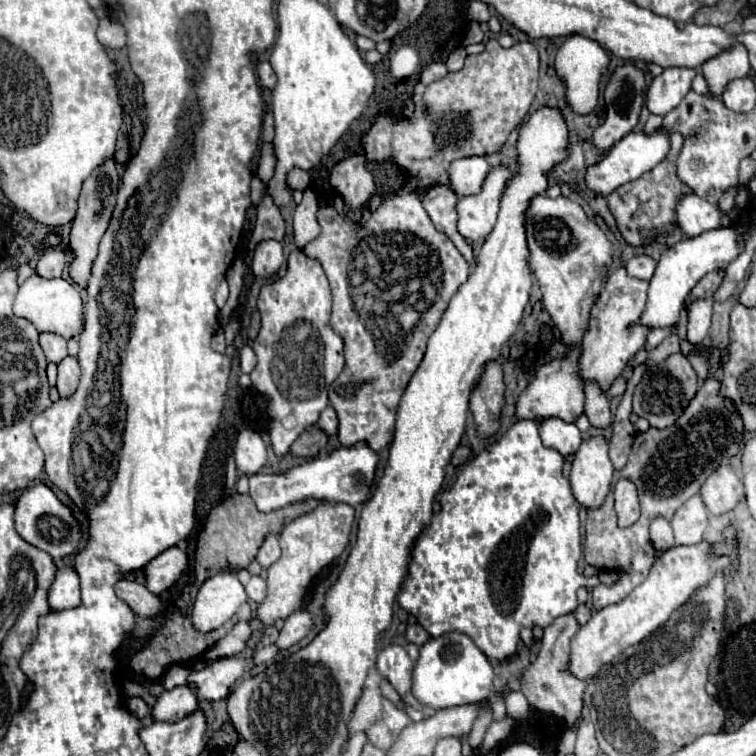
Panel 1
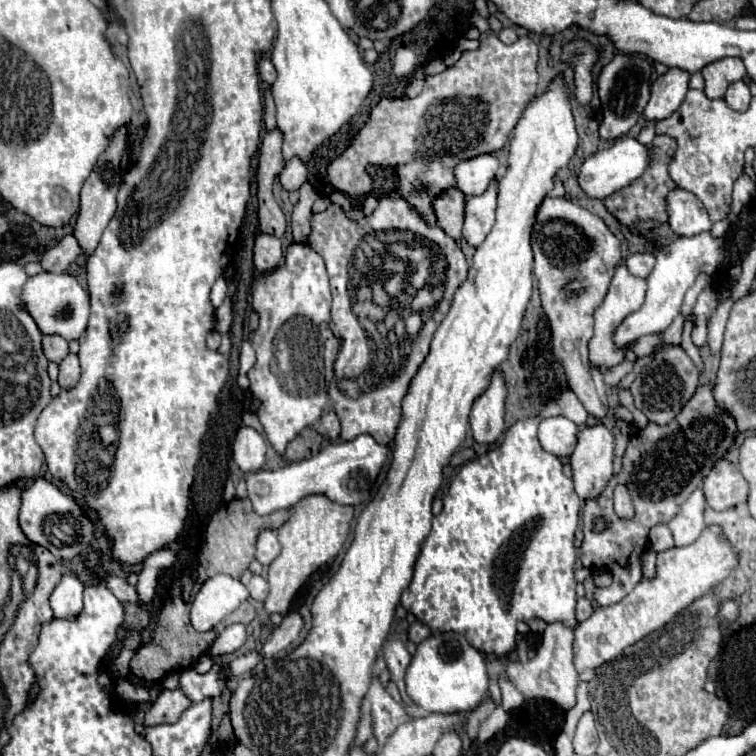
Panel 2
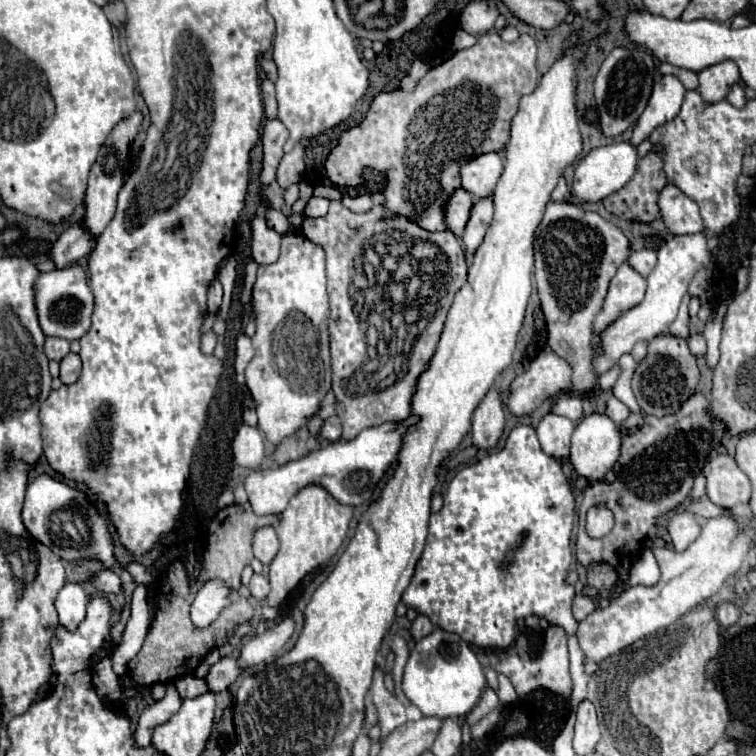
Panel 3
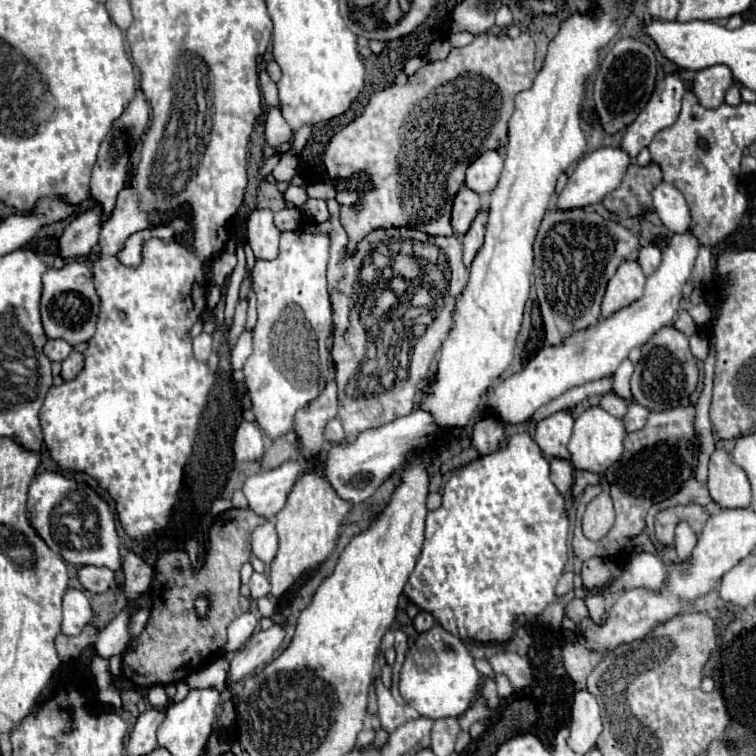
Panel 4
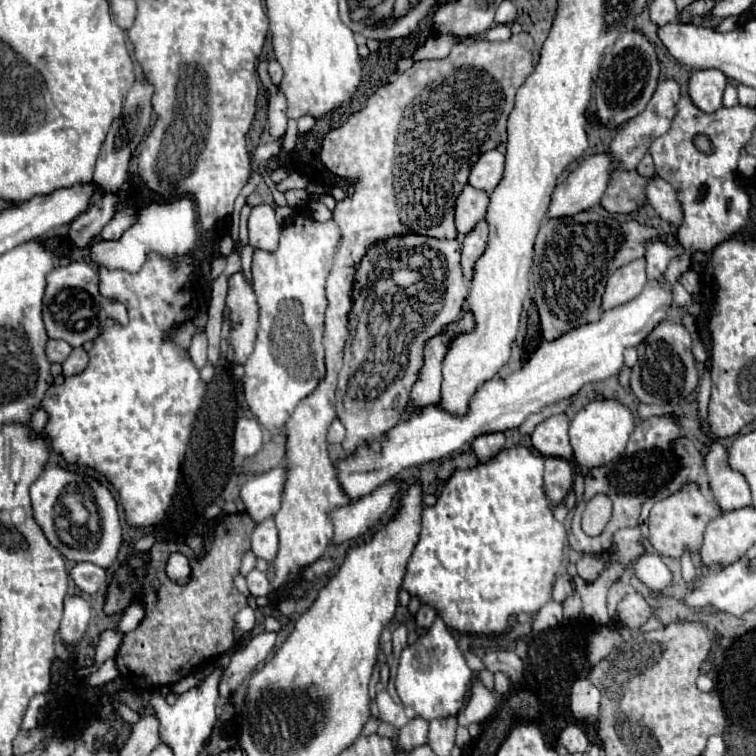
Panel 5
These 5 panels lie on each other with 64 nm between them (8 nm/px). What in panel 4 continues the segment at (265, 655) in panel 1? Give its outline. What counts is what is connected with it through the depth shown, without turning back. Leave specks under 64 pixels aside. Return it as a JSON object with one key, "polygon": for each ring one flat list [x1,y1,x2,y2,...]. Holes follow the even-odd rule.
{"polygon":[[216,658,210,666,200,672,194,672,186,678,192,688,214,688,218,692,226,690,226,672,230,670,228,658]]}

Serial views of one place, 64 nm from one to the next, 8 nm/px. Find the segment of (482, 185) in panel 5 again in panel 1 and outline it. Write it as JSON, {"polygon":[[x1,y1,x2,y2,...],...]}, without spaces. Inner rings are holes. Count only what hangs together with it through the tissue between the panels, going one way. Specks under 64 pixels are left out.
{"polygon":[[480,156,454,160,448,172,448,186,454,188,456,196,478,194,488,172,490,172,490,166]]}

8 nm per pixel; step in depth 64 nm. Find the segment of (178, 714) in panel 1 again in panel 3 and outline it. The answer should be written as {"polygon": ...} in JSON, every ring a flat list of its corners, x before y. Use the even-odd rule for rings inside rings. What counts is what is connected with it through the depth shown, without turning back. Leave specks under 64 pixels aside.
{"polygon":[[168,684,166,696,142,712,138,726,136,726,136,732,134,732,136,746,148,746,154,726,168,722,180,710,180,706,182,706,182,698,180,698,178,690,174,688,174,684]]}

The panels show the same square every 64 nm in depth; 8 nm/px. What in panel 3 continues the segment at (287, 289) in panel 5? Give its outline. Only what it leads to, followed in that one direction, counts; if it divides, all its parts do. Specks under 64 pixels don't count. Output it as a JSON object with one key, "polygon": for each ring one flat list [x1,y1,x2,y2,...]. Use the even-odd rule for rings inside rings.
{"polygon":[[302,234,284,236,278,262,258,266,252,308,256,314,256,334,252,336,256,354,246,368,246,386,256,400,258,428,278,446,318,414,330,390,330,304,324,250]]}

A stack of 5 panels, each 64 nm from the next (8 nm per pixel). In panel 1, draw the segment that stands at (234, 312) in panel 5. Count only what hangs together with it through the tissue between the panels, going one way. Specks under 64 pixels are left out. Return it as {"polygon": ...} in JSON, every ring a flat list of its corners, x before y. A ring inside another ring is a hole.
{"polygon":[[244,346,244,348,240,350,240,368,242,368,242,378,248,378,250,372,254,370,254,366,256,366,256,354,254,354,254,350,252,350,250,346]]}

